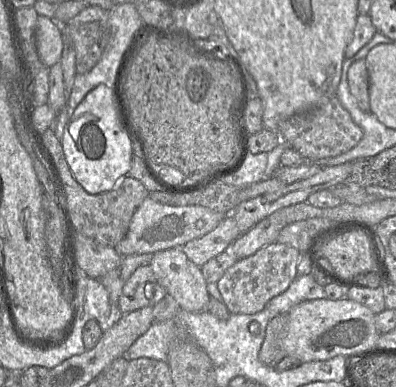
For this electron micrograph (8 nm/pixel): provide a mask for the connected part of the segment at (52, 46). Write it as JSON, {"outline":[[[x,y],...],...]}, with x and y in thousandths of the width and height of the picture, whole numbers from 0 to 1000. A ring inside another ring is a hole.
{"outline":[[[96,41],[91,121],[109,168],[131,173],[154,158],[159,103],[146,62],[116,41]]]}

